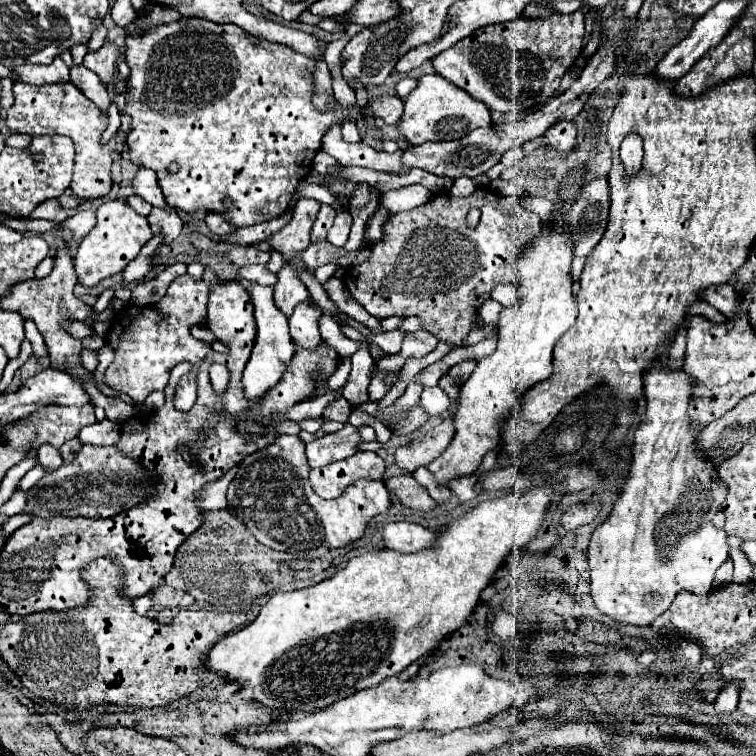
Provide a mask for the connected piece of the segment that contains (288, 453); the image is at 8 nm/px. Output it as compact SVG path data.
M344 424L342 430L308 444L298 436L280 436L274 444L248 454L238 464L238 472L226 494L230 510L264 546L272 550L284 550L298 558L320 558L324 554L324 546L346 546L364 534L366 522L370 522L372 516L388 510L390 492L386 484L382 480L360 478L338 498L326 500L312 490L308 474L310 468L326 466L360 452L362 444L364 440L352 424Z

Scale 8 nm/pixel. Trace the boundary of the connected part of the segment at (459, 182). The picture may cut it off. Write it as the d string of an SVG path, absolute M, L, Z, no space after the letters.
M456 178L452 186L452 196L470 196L476 190L476 182L472 178Z

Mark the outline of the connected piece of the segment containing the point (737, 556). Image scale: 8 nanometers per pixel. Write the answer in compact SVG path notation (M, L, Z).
M730 548L729 556L734 562L734 575L733 582L738 584L746 584L752 581L753 578L753 566L746 559L742 558L742 551Z

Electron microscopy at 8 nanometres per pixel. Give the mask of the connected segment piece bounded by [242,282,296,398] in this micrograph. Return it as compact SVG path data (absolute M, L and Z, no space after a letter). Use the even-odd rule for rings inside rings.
M256 282L246 284L246 292L250 296L250 302L254 306L254 320L256 320L256 340L254 340L254 348L252 348L252 356L244 368L244 376L242 376L242 384L244 390L248 394L248 398L260 398L264 396L266 390L270 390L286 372L292 354L294 354L294 340L288 332L288 318L284 318L284 314L280 314L280 308L274 304L272 286L262 286Z

